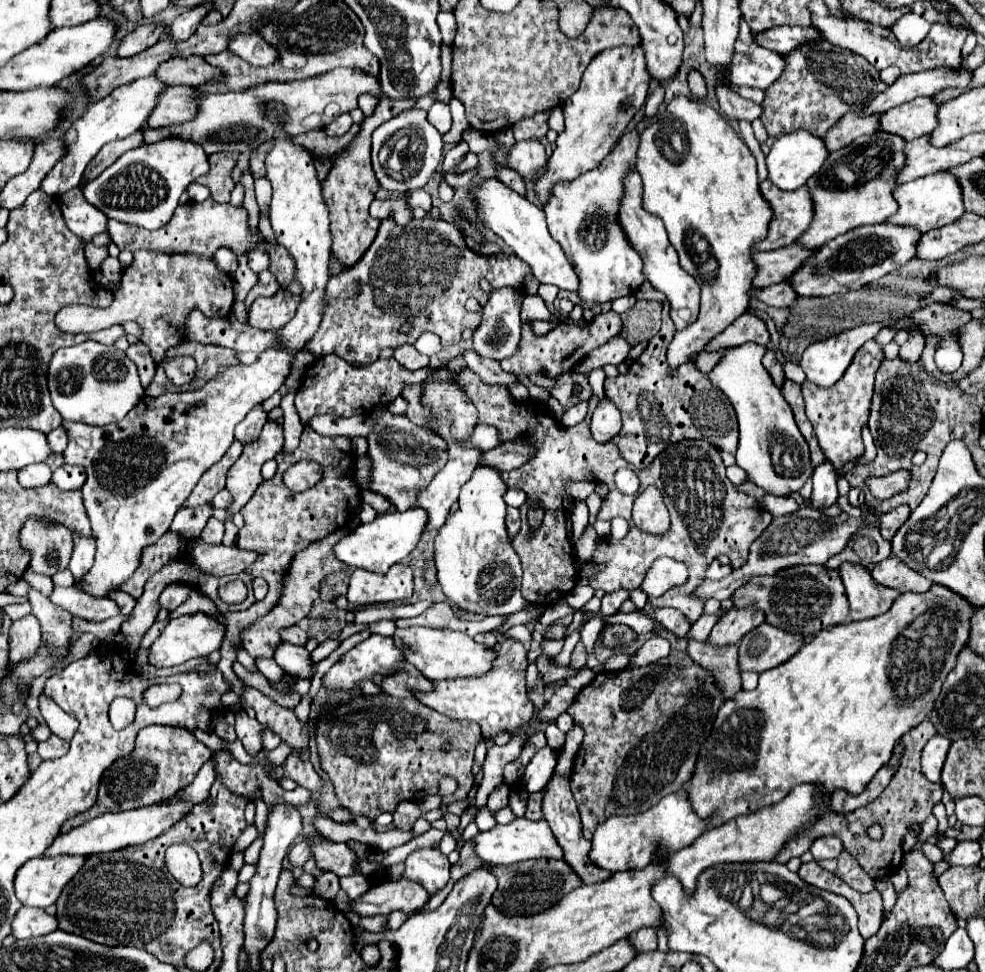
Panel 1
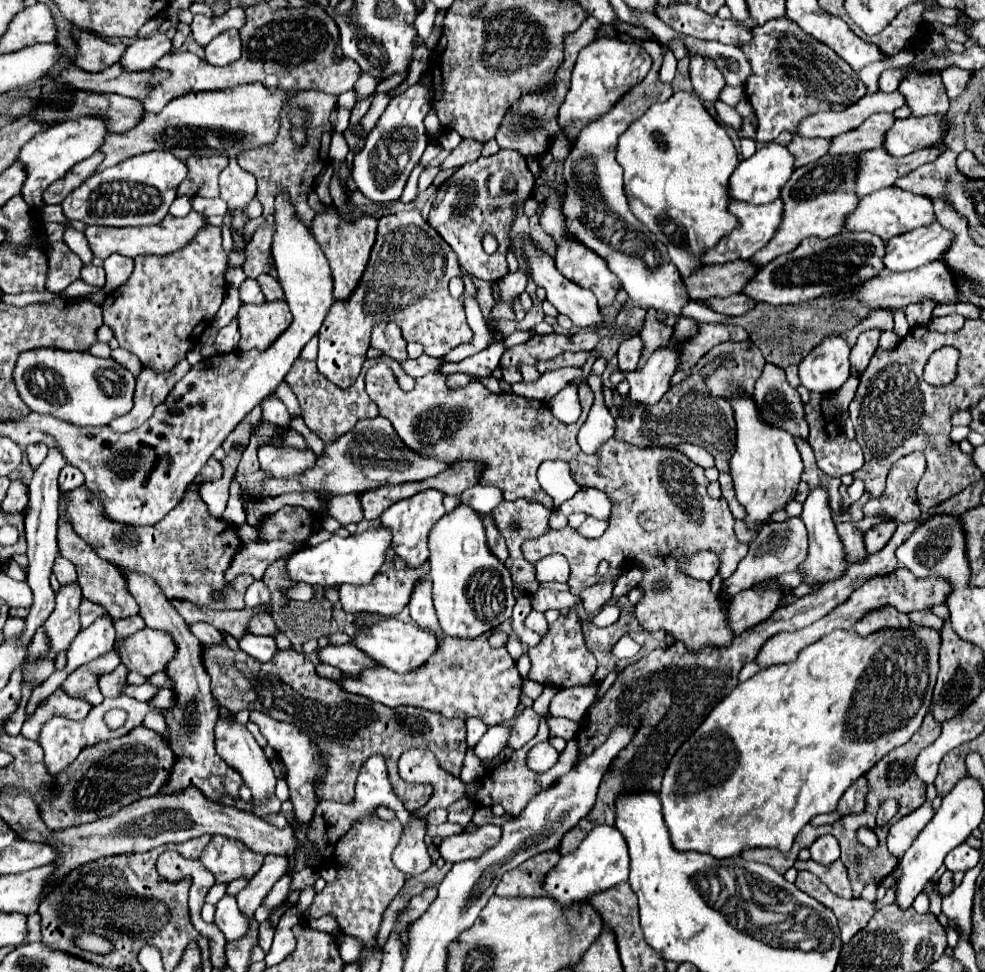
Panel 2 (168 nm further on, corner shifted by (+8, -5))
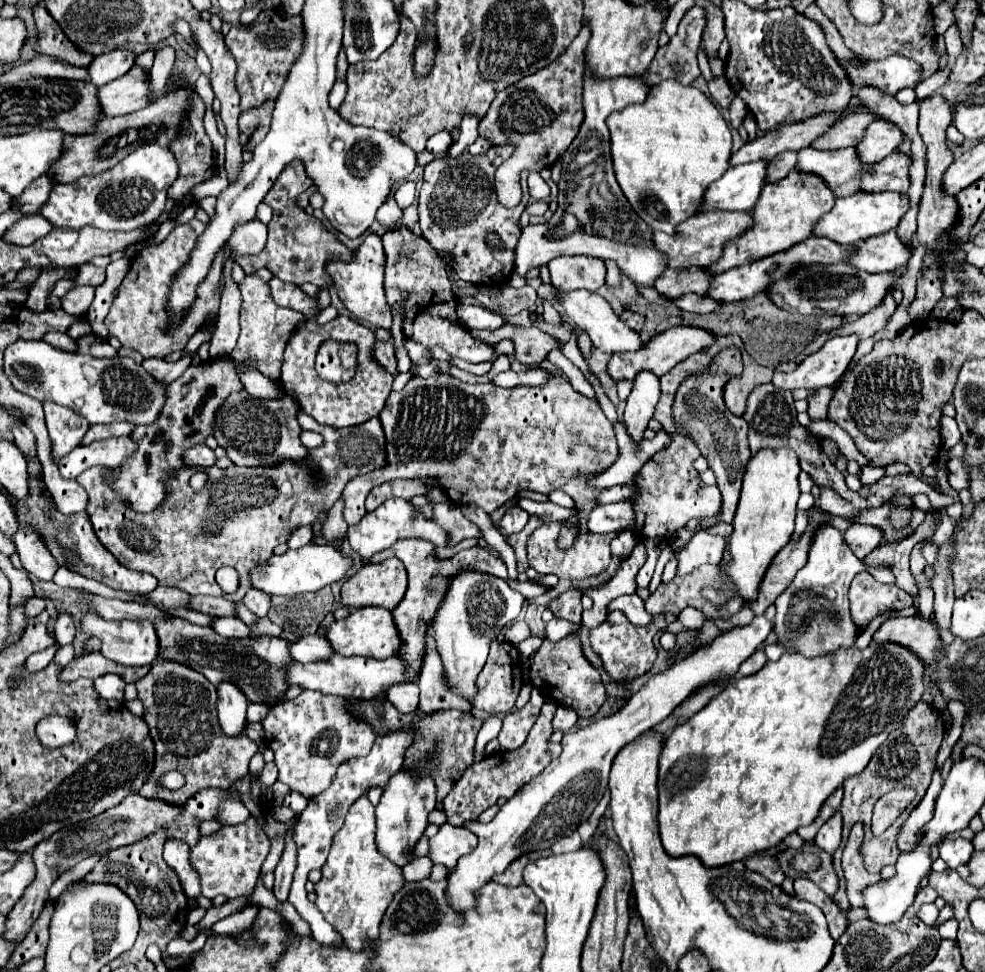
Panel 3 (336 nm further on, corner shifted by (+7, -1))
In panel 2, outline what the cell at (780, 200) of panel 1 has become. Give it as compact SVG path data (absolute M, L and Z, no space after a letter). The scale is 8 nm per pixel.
M778 198L772 204L760 204L760 206L744 204L744 202L730 202L728 212L732 212L732 216L736 216L738 226L734 228L732 234L724 236L724 240L720 240L720 244L716 244L716 248L710 248L708 252L702 254L702 264L726 264L732 260L746 260L754 252L764 248L764 244L768 244L768 240L774 236L778 224L782 220L782 200Z

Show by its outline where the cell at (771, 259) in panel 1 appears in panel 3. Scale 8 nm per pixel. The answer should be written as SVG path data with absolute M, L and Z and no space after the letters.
M667 268L657 280L655 290L667 298L679 298L689 292L705 296L711 280L713 274L707 268Z

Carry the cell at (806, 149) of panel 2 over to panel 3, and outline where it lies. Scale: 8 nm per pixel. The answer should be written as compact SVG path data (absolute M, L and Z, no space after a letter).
M793 150L783 152L781 156L775 156L769 162L769 182L785 178L795 168L795 164L797 164L797 152L793 152Z

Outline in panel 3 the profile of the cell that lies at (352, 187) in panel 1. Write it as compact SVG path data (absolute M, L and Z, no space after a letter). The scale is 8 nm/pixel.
M367 234L363 244L353 252L351 262L331 260L325 264L325 270L331 276L341 302L345 304L347 310L353 310L355 318L369 324L379 324L381 328L391 330L393 314L383 292L383 264L385 264L385 252L381 248L381 238L377 234Z

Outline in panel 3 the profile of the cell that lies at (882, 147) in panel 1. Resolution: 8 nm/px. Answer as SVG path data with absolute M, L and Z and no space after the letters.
M791 170L789 176L785 176L783 180L777 180L763 188L761 200L757 200L757 204L751 210L753 220L755 220L753 232L747 232L745 236L741 236L737 244L729 244L729 248L725 250L725 256L721 256L721 260L717 264L711 264L709 268L721 274L731 268L751 264L759 258L771 256L775 252L789 250L793 244L807 240L813 234L817 220L823 214L827 214L833 208L833 204L835 204L835 194L825 184L823 178L819 178L817 174Z

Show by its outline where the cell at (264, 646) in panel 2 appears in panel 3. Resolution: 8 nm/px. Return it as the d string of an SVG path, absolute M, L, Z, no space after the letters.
M215 618L213 630L223 638L253 638L251 628L239 618Z

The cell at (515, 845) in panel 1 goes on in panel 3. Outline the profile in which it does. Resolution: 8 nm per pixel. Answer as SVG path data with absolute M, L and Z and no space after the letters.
M443 824L439 832L431 838L431 860L435 864L445 864L447 868L453 868L459 860L459 856L469 854L477 848L477 836L463 828L463 826L451 826Z

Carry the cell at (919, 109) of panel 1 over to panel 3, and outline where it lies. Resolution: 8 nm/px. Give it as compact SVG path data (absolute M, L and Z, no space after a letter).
M871 112L863 114L851 114L847 120L837 122L827 134L823 134L819 140L813 142L813 148L817 150L839 150L847 146L857 146L861 138L865 136L865 130L871 122L875 122L877 116Z

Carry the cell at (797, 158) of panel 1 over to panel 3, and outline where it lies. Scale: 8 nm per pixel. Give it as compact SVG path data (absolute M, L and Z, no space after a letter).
M767 160L731 166L717 182L707 188L705 210L751 210L767 184Z

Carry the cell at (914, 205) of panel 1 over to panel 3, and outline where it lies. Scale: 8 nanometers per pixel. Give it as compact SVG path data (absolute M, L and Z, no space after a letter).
M857 192L847 198L837 198L837 204L831 212L821 216L813 236L823 236L839 244L853 244L883 232L889 232L899 226L901 218L909 212L909 196L899 192Z

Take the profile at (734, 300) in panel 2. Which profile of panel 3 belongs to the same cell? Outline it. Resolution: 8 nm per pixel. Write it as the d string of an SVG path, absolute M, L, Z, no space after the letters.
M689 294L689 296L677 298L675 306L679 306L681 310L687 310L687 312L695 312L695 314L709 314L709 312L715 312L717 308L721 308L723 304L713 300L713 298L709 298L709 296Z

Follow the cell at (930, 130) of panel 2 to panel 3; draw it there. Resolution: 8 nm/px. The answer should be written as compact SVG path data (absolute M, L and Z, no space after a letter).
M881 118L867 128L867 134L863 136L861 144L857 144L857 154L861 156L863 162L873 164L893 154L903 140L905 140L903 130L897 128L897 124Z

